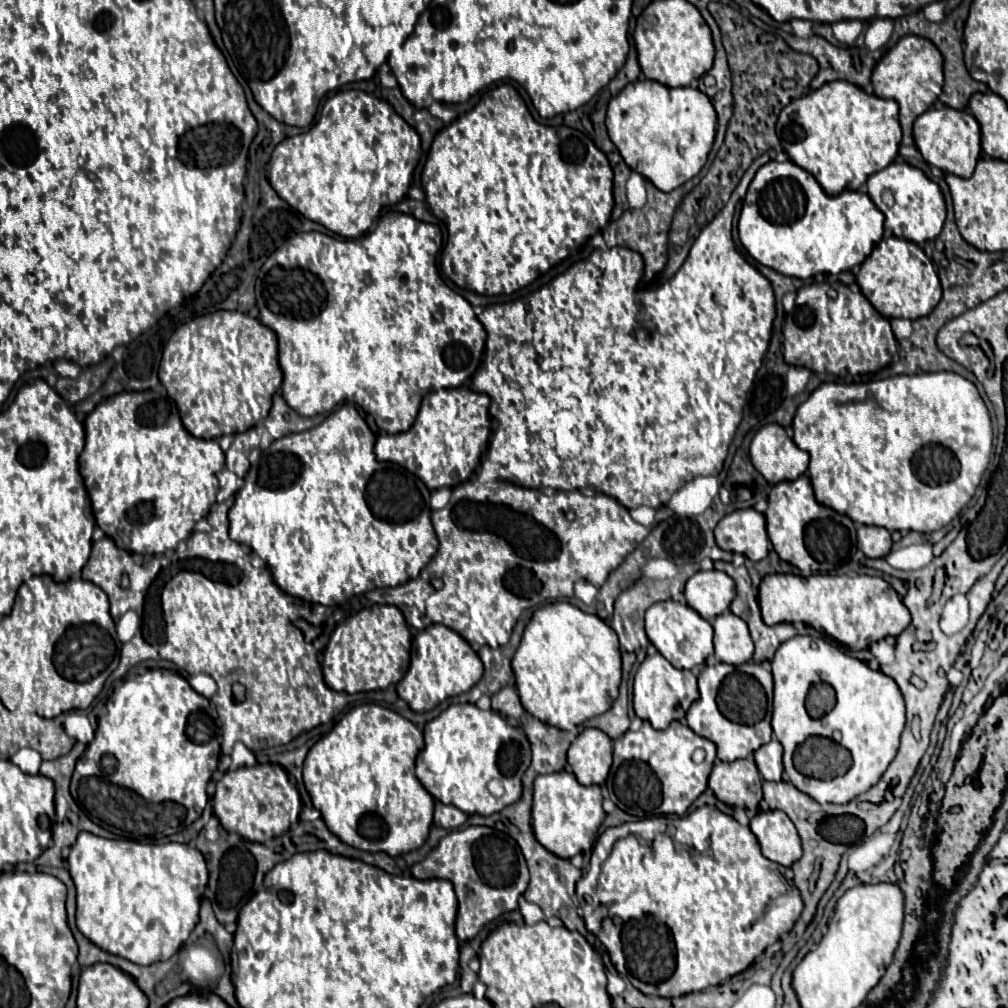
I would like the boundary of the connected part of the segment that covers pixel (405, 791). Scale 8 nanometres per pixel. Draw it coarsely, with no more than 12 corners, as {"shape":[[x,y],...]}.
{"shape":[[358,705],[308,751],[326,827],[388,855],[426,841],[414,723]]}

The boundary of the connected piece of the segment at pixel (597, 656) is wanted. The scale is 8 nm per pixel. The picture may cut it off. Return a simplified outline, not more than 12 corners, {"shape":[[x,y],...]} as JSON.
{"shape":[[566,601],[512,659],[524,709],[570,731],[608,711],[618,635]]}

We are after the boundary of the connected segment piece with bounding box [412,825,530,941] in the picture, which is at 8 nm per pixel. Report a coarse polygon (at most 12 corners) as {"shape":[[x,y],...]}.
{"shape":[[470,825],[412,867],[448,879],[470,941],[518,907],[530,875],[518,843]]}

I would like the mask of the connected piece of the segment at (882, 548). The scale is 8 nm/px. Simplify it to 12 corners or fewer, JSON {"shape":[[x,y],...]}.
{"shape":[[860,525],[857,547],[878,559],[890,551],[888,529]]}

